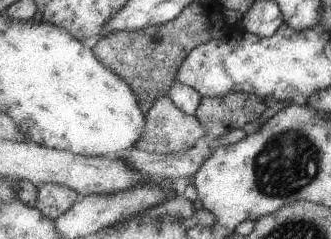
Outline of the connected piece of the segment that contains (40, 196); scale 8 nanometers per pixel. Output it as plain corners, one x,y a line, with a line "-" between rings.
44,183
38,189
35,206
45,215
56,220
83,198
84,195
69,186

